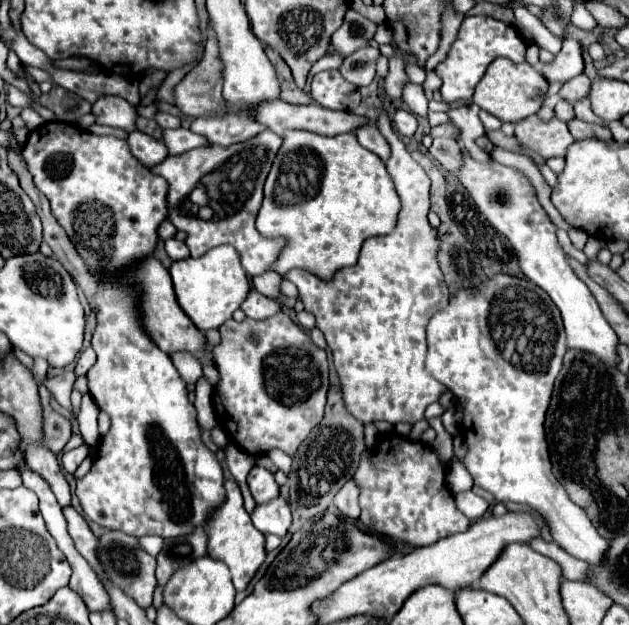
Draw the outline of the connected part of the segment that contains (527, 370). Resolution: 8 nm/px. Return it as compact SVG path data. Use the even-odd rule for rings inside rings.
M497 274L479 290L461 290L451 296L449 306L431 318L427 326L427 344L427 372L445 384L457 398L465 400L461 434L467 440L469 450L463 462L473 476L475 486L491 492L499 502L529 504L543 516L553 540L563 550L591 566L603 562L609 542L595 530L595 526L591 526L587 514L567 498L567 492L551 472L543 420L567 346L561 314L551 298L547 298L547 292L539 290L529 280Z

